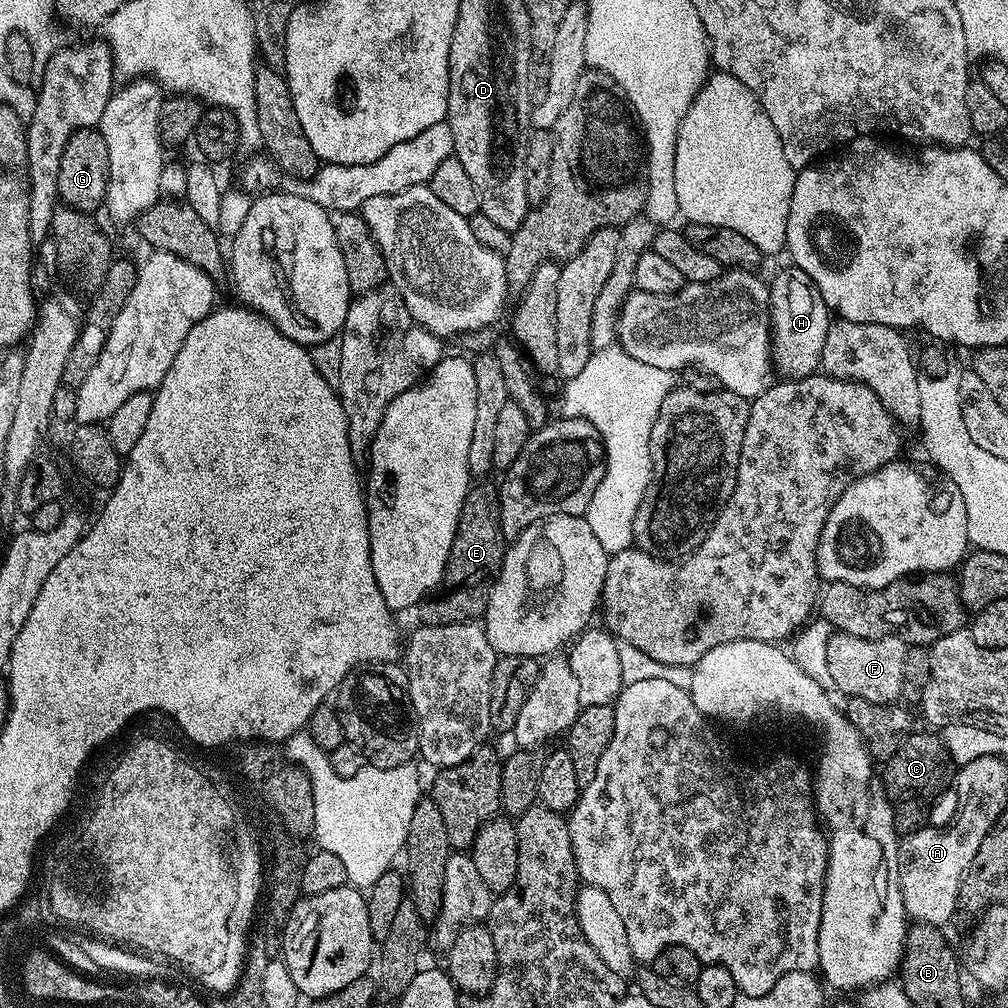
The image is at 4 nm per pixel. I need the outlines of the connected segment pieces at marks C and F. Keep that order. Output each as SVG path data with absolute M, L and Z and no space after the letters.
M913 731L901 743L897 752L890 757L882 768L884 793L892 804L892 812L896 816L896 827L901 833L915 832L925 827L928 811L944 784L944 767L952 764L952 756L946 750L943 739L931 731Z
M843 634L829 635L826 640L826 667L830 670L831 687L837 688L844 698L895 705L901 699L902 673L908 647L896 636L871 640Z

